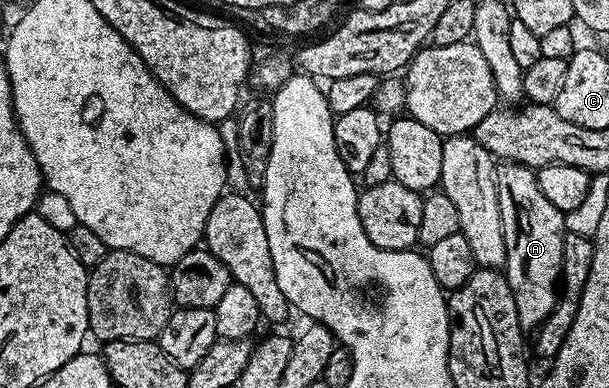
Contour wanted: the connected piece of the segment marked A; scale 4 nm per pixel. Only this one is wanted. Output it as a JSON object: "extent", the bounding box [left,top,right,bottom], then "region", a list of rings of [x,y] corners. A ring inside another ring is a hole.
{"extent":[496,163,565,331],"region":[[[501,163],[496,170],[499,215],[503,219],[503,239],[507,243],[503,272],[511,287],[511,295],[515,295],[515,311],[519,311],[522,330],[536,331],[557,306],[559,286],[563,281],[565,214],[544,197],[543,191],[539,191],[536,172],[529,166]]]}

